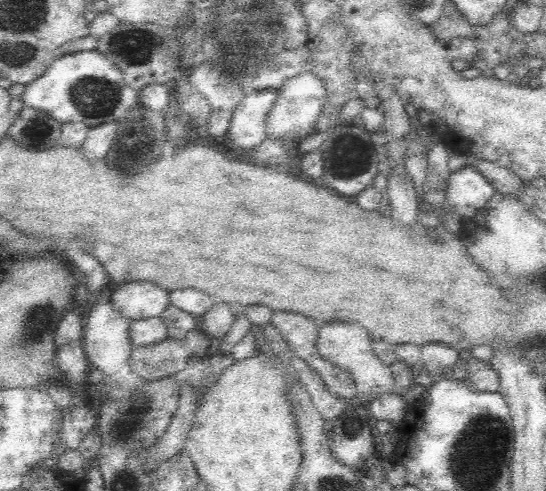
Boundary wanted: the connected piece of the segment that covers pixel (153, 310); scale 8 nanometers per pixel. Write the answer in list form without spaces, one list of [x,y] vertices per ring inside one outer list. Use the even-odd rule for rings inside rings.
[[[132,281],[120,284],[119,289],[113,291],[109,303],[121,316],[130,320],[151,319],[151,317],[161,316],[161,313],[170,305],[169,295],[170,292],[153,282]]]

